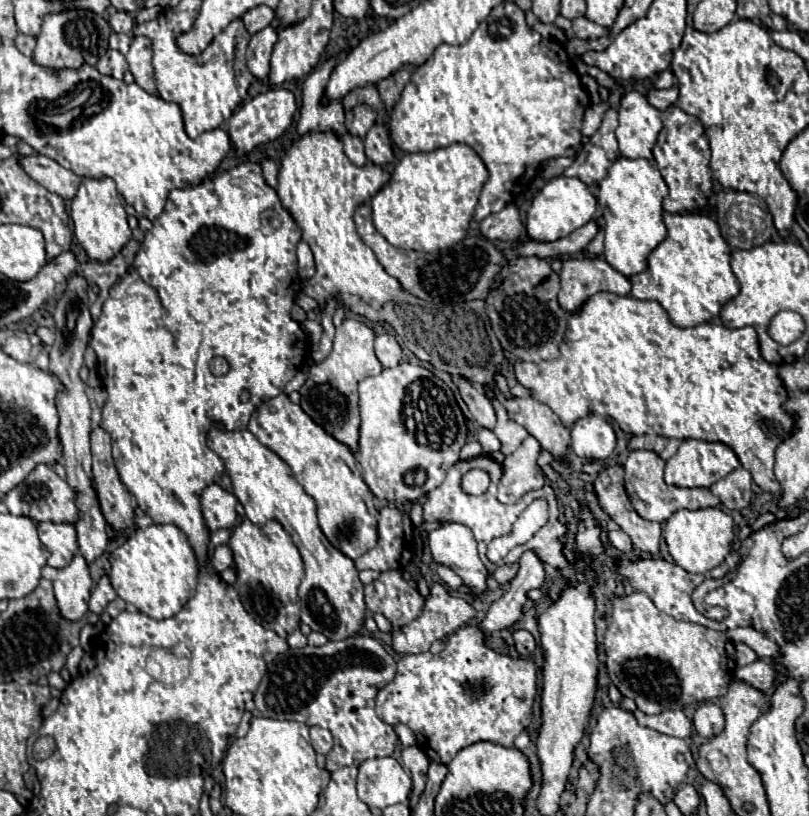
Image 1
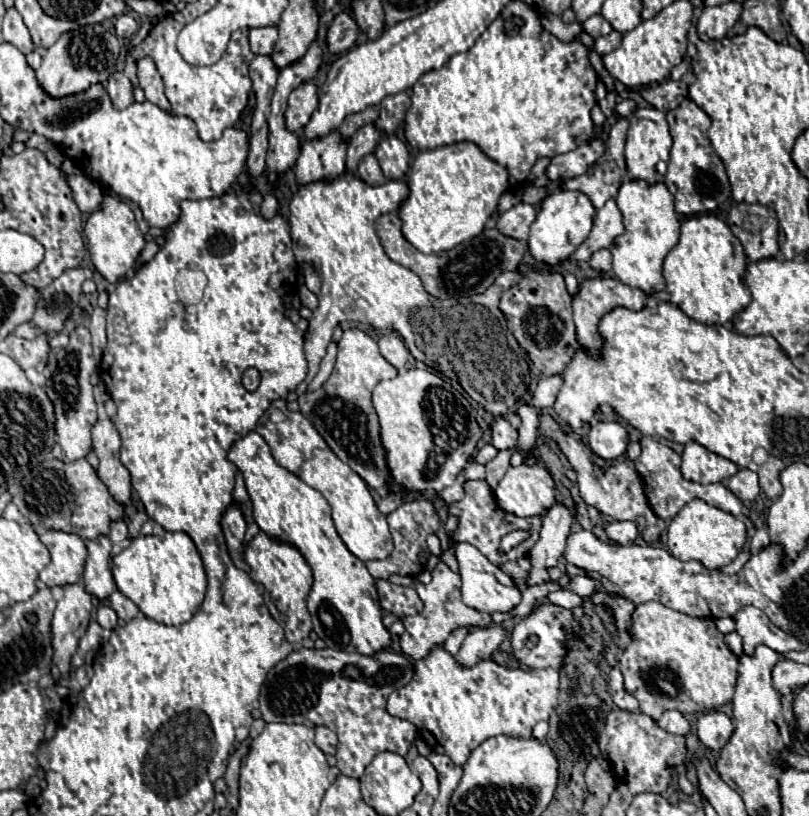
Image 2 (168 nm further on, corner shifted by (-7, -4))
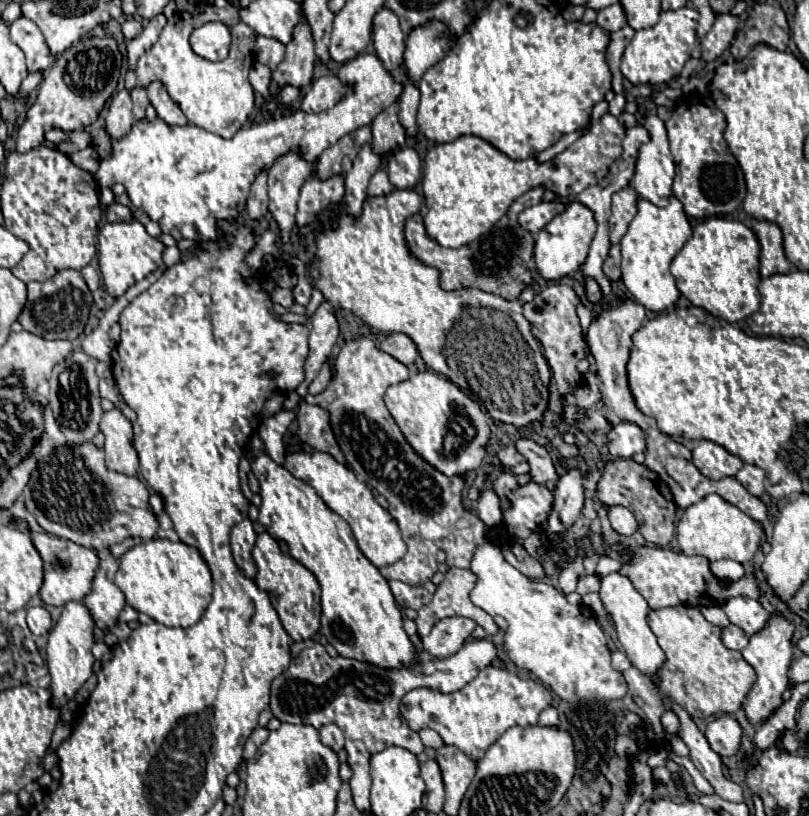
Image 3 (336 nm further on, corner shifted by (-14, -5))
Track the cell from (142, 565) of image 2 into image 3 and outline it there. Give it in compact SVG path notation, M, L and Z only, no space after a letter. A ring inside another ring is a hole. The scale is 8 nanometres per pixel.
M154 538L132 546L118 562L114 578L126 602L164 626L194 626L212 600L212 576L200 552L184 542Z

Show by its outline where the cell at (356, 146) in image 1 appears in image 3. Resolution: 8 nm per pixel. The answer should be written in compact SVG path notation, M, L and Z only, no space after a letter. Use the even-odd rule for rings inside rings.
M378 170L372 178L370 178L370 186L368 186L368 194L370 196L386 196L388 192L392 192L394 186L388 180L388 174L384 170Z

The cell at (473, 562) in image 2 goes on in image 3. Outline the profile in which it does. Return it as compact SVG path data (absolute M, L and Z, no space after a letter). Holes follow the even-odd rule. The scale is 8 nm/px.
M482 544L472 558L472 572L478 576L474 590L470 592L470 600L488 614L500 614L508 622L508 630L504 632L504 652L506 656L524 670L530 670L544 686L548 686L558 698L566 702L576 700L620 700L628 692L628 684L624 676L612 668L610 650L606 644L606 636L594 618L592 610L584 604L570 604L562 592L542 580L530 580L522 572L518 572L512 564L508 564L496 544Z

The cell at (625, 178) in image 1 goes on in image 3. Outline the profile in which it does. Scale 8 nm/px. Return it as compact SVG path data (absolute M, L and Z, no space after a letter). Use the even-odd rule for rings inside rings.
M670 198L666 208L658 208L648 200L638 202L638 214L628 226L620 246L622 246L622 282L632 294L632 298L642 304L650 312L662 312L668 306L676 304L680 298L680 290L674 284L674 276L670 274L670 262L692 236L692 228L688 216L678 198Z

